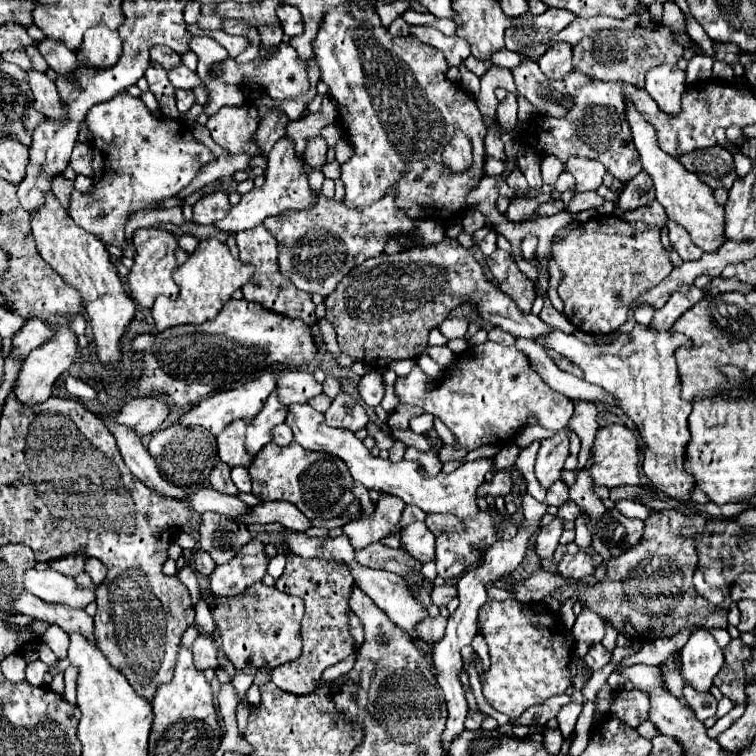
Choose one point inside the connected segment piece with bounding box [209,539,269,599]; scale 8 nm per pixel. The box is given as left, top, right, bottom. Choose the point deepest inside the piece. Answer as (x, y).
(248, 566)

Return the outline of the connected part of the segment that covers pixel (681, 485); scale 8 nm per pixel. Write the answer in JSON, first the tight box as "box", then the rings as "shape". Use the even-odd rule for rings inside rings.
{"box":[537,323,693,501],"shape":[[[637,323],[633,331],[621,335],[611,345],[587,345],[581,343],[575,335],[565,335],[555,329],[547,337],[539,337],[537,343],[545,343],[555,349],[559,355],[571,359],[585,373],[589,383],[605,387],[605,391],[613,393],[621,409],[633,419],[643,439],[643,471],[649,481],[661,489],[667,497],[687,501],[693,479],[685,473],[685,445],[689,441],[687,417],[691,413],[693,403],[681,399],[681,379],[677,371],[675,351],[679,347],[693,347],[693,341],[685,335],[673,331],[653,331],[647,325]]]}

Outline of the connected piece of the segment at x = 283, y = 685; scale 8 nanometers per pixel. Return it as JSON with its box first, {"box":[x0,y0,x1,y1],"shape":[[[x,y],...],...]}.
{"box":[271,553,355,695],"shape":[[[287,553],[285,573],[281,575],[281,579],[277,579],[275,587],[305,601],[305,615],[301,621],[303,651],[293,663],[285,663],[271,671],[271,681],[279,689],[297,695],[311,693],[315,691],[321,673],[327,667],[355,653],[355,639],[349,631],[349,595],[353,591],[353,585],[355,581],[349,575],[349,569],[335,561],[301,559],[293,553]]]}

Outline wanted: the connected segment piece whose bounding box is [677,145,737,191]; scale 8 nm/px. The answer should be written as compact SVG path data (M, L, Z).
M717 147L693 151L691 155L677 157L689 171L693 171L707 187L715 189L731 189L737 179L733 157L729 151Z

